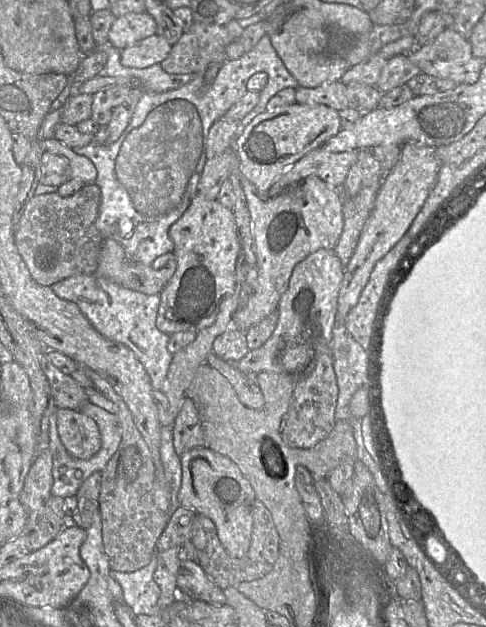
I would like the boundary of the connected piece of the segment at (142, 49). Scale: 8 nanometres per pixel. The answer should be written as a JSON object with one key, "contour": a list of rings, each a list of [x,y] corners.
{"contour":[[[156,34],[121,50],[120,61],[124,67],[148,68],[165,60],[172,47],[164,37]]]}

